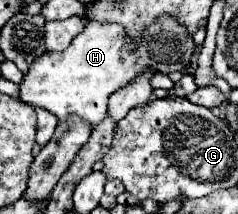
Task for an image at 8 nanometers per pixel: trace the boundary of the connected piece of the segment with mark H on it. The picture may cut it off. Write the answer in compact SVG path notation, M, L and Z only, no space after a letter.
M161 18L157 24L143 32L145 36L131 48L123 26L87 22L85 30L77 34L71 46L63 52L43 52L35 58L31 70L17 84L19 98L33 108L43 108L59 120L79 116L91 126L97 126L107 116L109 96L123 88L131 78L143 72L147 66L157 72L181 72L185 64L193 62L193 40L187 30L175 18Z

